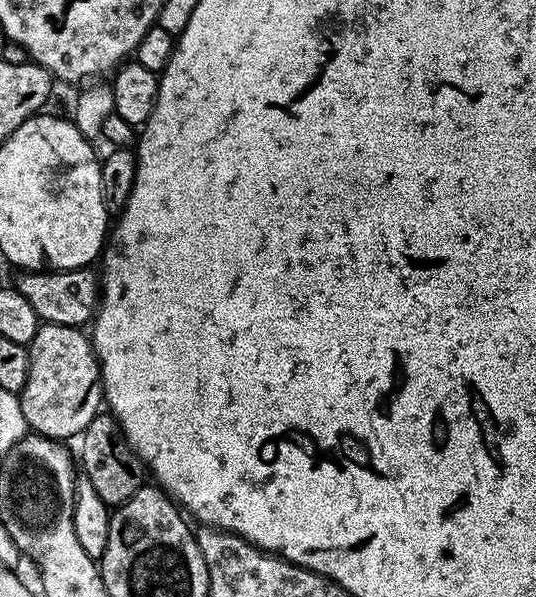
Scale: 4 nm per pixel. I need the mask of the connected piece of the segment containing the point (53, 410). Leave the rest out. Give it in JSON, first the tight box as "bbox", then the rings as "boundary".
{"bbox":[18,323,105,439],"boundary":[[[43,323],[33,335],[29,352],[29,379],[25,379],[25,387],[18,394],[28,430],[52,439],[78,438],[101,412],[105,401],[99,360],[90,336],[74,325]]]}

